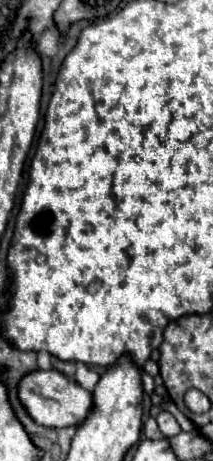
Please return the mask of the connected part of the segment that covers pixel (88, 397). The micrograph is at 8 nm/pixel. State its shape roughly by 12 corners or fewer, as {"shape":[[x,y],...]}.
{"shape":[[34,371],[18,391],[46,427],[82,425],[92,393],[60,371]]}

